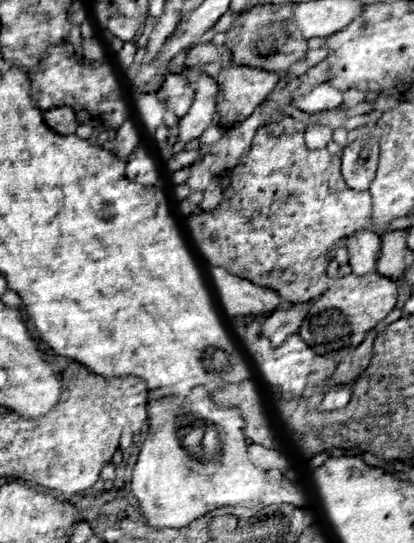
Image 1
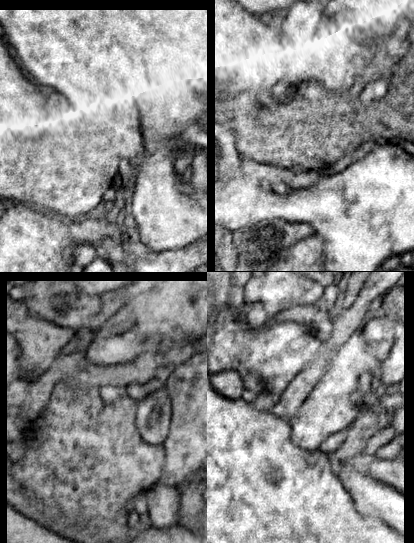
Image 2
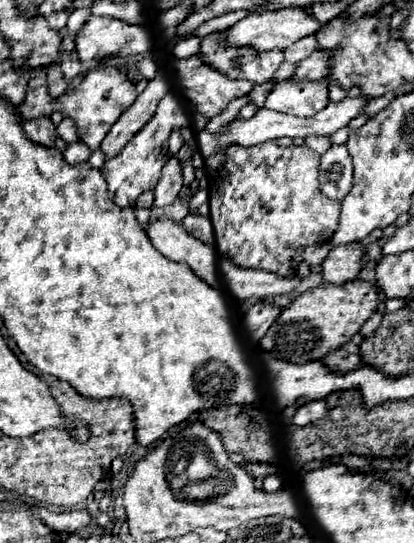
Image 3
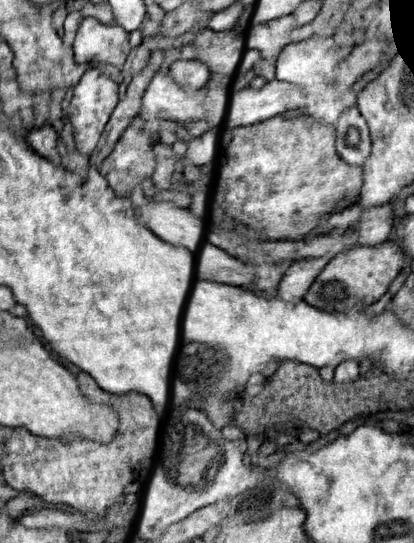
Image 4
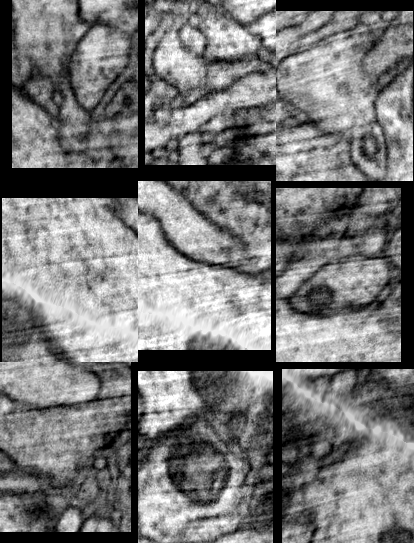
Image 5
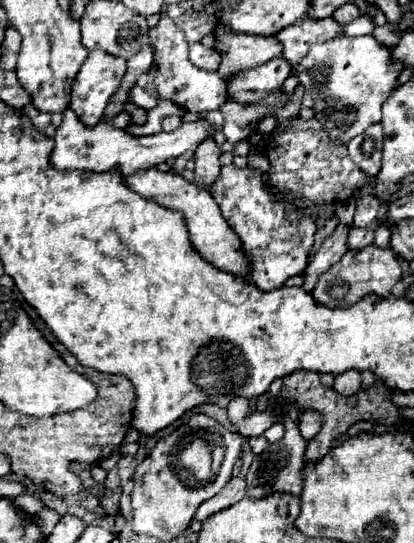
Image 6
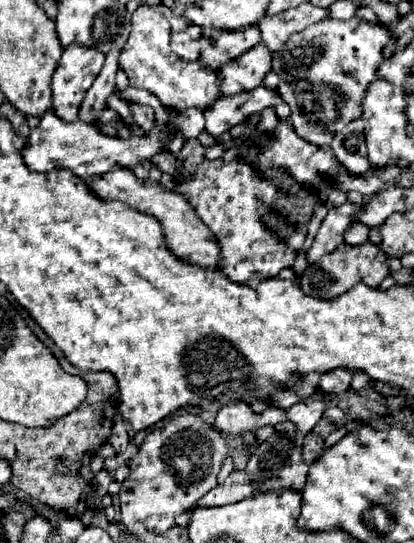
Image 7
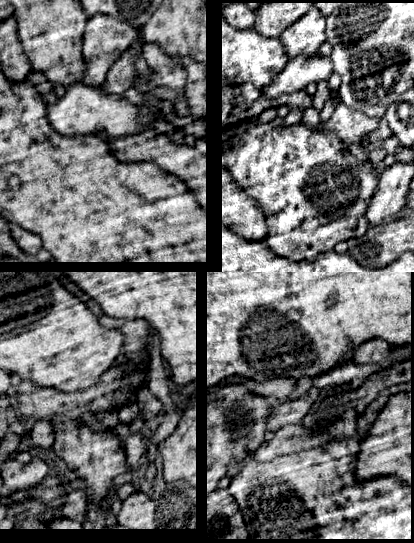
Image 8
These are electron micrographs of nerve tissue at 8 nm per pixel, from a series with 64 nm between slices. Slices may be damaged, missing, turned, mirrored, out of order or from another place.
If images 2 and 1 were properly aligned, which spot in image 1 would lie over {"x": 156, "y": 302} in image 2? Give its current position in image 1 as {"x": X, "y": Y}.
{"x": 364, "y": 49}

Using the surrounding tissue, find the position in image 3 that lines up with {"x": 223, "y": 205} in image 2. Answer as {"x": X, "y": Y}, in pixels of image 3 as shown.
{"x": 210, "y": 507}

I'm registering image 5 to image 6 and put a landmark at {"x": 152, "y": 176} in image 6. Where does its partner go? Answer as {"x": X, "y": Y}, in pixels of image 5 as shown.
{"x": 131, "y": 202}

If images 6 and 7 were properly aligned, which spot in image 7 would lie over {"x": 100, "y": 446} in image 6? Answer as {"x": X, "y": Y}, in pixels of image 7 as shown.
{"x": 90, "y": 445}

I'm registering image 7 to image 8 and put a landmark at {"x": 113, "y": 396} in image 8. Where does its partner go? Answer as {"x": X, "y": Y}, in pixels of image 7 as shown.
{"x": 74, "y": 440}

